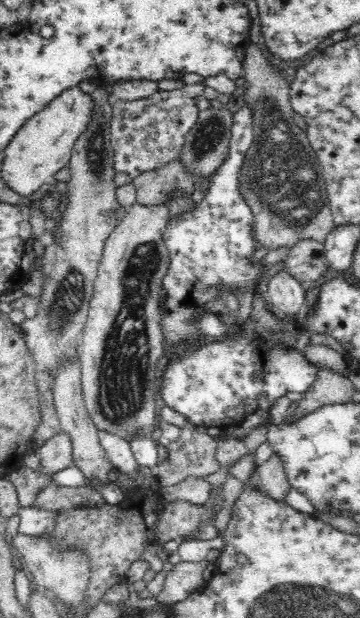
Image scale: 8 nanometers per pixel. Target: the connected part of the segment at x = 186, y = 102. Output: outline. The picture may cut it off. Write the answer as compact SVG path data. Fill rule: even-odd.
M205 82L188 83L172 91L158 91L136 101L117 100L112 105L111 143L116 173L127 173L132 180L139 173L159 166L168 160L176 160L180 153L184 134L198 119L198 101L204 96Z

